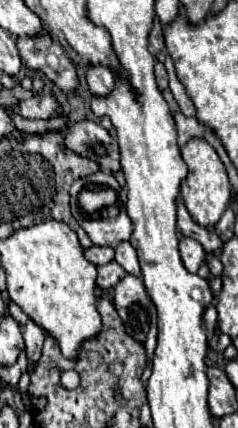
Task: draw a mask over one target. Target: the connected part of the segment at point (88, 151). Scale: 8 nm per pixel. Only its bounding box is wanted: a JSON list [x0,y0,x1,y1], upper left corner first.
[62,121,120,173]

